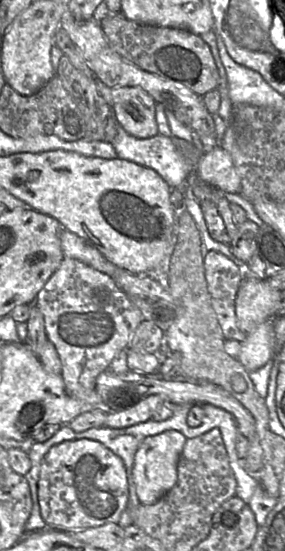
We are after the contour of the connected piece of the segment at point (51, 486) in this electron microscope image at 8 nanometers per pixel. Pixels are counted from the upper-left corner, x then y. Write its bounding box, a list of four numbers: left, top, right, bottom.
[37,439,129,532]

